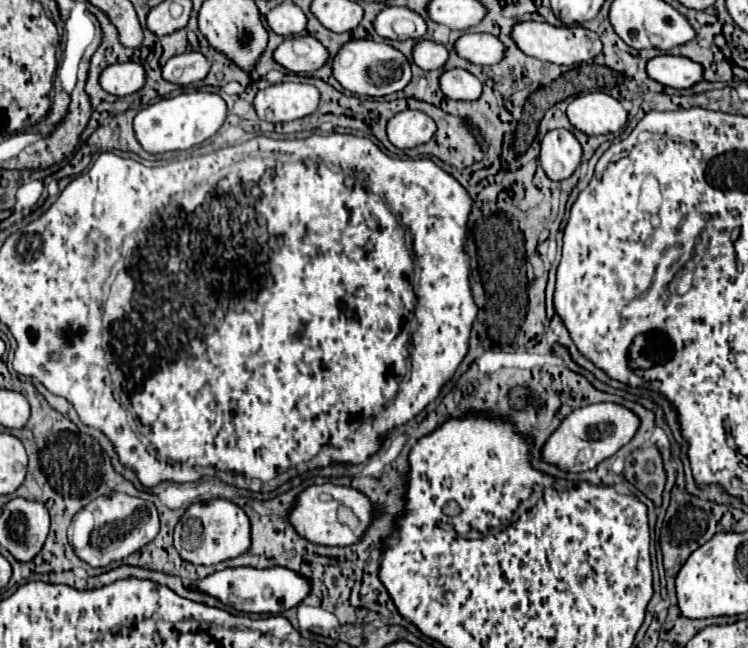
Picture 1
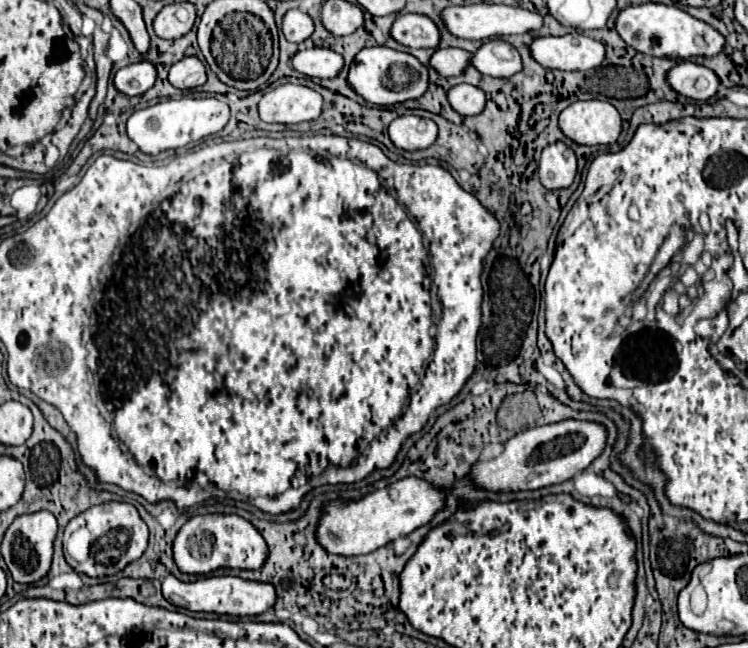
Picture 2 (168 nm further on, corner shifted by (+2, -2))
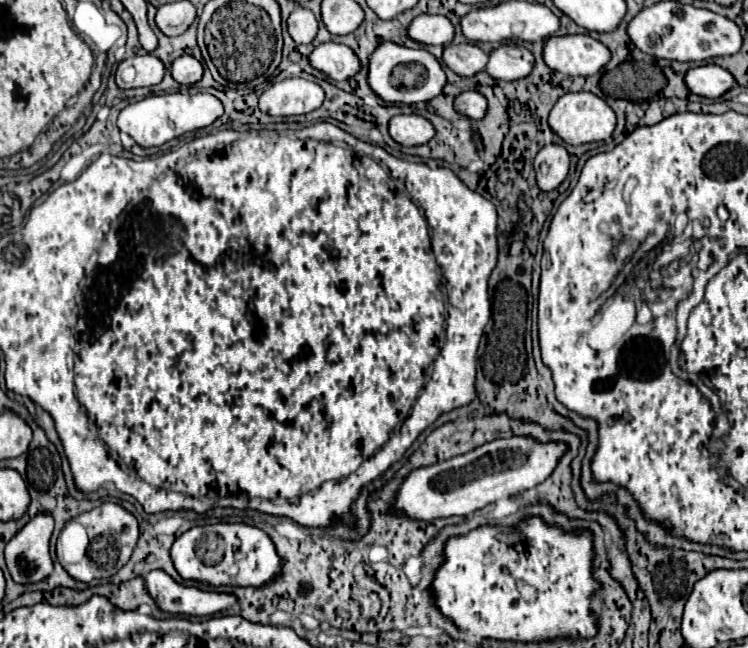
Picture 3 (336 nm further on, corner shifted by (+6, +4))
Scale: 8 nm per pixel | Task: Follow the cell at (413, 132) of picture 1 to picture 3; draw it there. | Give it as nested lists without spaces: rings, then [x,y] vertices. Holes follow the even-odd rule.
[[[396,115],[390,119],[390,137],[400,145],[424,145],[434,137],[434,127],[420,115]]]

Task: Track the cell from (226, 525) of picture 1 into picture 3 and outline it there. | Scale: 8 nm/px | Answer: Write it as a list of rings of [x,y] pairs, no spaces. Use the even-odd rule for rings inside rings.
[[[216,523],[186,531],[172,545],[172,563],[182,579],[212,587],[264,587],[282,573],[274,541],[262,529],[244,523]]]

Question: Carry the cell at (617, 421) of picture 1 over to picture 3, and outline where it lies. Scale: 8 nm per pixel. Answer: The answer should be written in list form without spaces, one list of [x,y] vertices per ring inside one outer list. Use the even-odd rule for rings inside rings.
[[[530,437],[496,439],[492,443],[484,443],[470,453],[412,471],[398,491],[396,509],[420,521],[470,515],[488,503],[508,499],[542,483],[554,471],[554,465],[564,451],[564,443],[538,443]]]

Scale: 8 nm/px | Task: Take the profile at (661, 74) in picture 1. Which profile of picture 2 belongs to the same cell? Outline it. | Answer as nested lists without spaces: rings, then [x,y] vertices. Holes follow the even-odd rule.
[[[680,61],[672,69],[666,71],[666,83],[680,95],[690,99],[708,99],[718,89],[718,77],[712,69],[692,63]]]

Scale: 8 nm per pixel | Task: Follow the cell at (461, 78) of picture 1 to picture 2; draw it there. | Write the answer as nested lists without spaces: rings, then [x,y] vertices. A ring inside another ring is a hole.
[[[458,83],[458,85],[450,87],[448,101],[450,101],[452,109],[456,109],[460,115],[478,115],[484,109],[486,97],[480,87],[474,87],[468,83]]]

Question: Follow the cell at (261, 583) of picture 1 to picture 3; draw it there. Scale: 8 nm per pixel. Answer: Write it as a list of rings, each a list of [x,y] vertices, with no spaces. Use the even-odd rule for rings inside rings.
[[[150,571],[144,575],[144,581],[146,591],[156,601],[158,609],[172,615],[204,617],[236,605],[236,597],[230,593],[214,593],[180,585],[164,571]]]

